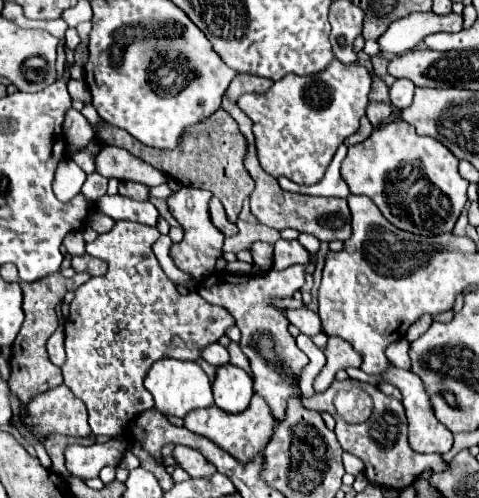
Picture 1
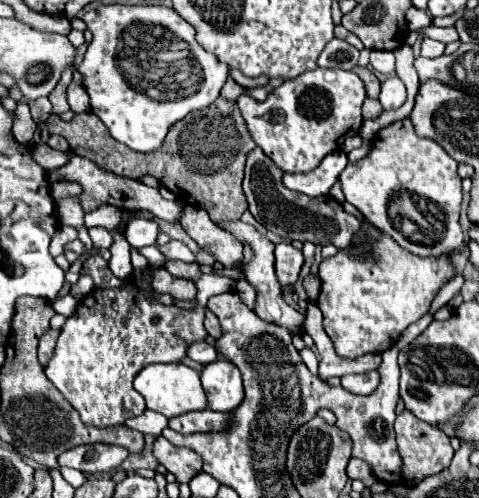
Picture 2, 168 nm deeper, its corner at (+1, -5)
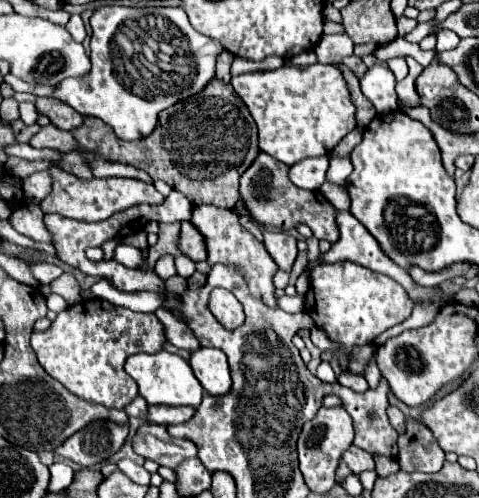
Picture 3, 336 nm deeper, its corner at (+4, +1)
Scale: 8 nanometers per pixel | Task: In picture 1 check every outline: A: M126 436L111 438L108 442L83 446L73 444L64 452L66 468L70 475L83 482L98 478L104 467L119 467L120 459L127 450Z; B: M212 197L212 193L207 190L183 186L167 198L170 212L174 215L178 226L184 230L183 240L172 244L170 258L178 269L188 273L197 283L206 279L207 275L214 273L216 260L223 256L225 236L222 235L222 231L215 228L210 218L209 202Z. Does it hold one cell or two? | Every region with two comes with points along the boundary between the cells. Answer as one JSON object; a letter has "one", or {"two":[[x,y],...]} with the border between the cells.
{"A":"one","B":"one"}

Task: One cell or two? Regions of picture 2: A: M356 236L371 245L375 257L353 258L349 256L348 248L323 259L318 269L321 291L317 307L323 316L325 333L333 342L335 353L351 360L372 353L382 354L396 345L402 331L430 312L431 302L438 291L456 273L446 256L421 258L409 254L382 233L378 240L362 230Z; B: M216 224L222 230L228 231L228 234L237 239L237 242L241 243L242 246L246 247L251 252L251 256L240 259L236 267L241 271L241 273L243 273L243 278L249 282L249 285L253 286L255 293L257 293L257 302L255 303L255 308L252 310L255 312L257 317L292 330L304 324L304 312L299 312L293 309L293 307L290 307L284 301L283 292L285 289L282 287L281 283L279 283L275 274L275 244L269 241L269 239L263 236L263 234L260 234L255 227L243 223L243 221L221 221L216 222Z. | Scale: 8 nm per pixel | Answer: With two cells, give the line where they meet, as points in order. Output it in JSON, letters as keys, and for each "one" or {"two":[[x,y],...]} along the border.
{"A":"one","B":"one"}

